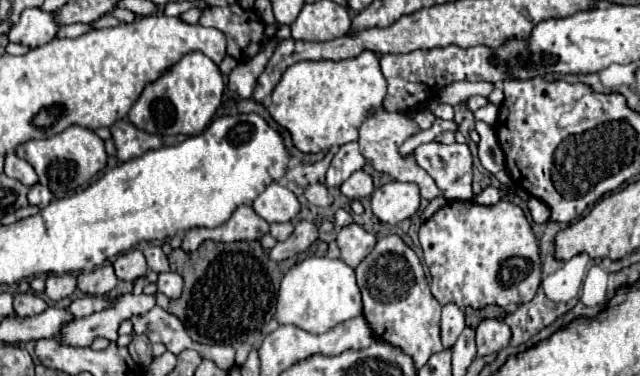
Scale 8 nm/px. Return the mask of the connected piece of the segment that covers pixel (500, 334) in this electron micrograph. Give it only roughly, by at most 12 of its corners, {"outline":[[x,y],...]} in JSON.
{"outline":[[486,318],[476,328],[478,356],[510,342],[504,320]]}

